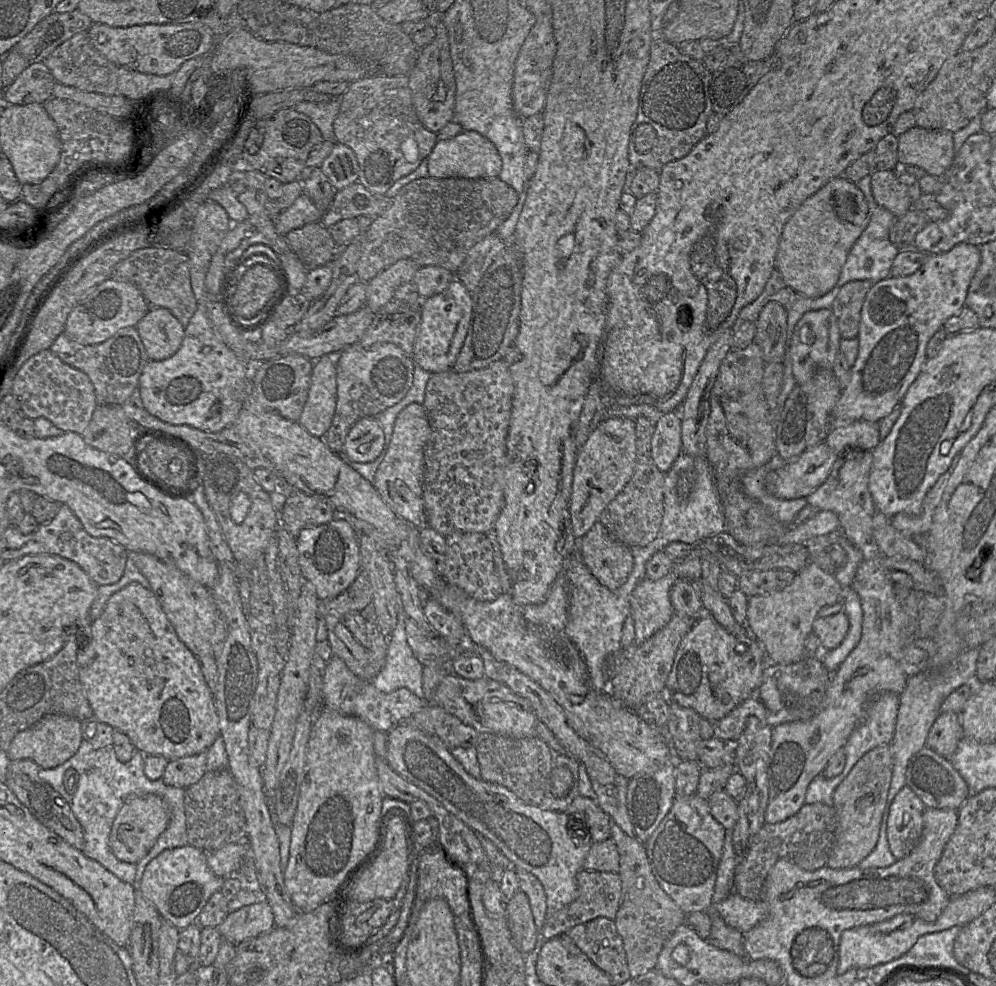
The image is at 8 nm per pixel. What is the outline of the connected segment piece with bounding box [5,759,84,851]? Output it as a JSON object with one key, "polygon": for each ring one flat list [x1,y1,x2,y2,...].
{"polygon":[[30,759,12,760,6,770,6,785,15,794,21,804,45,827,56,833,67,843,82,851,84,838,80,823,73,814,70,805,52,786,40,779,40,766]]}

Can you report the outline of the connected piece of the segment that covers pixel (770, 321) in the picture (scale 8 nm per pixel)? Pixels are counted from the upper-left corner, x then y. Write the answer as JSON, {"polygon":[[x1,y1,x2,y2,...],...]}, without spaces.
{"polygon":[[770,301,763,307,756,322,754,342,762,351,766,363,783,361,787,352,787,311,782,304]]}

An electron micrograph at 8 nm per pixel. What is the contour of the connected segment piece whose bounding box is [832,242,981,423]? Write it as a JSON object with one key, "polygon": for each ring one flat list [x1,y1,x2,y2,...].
{"polygon":[[961,242,947,252,928,254,921,267,910,275,889,276,872,284,861,310,857,337,858,356,851,367,849,383,841,389,833,409,833,423,850,423,857,420,879,422,896,406,900,406,903,397,928,359,926,347,929,340,950,317,959,314,964,308,968,288,980,264,980,259,979,246]]}

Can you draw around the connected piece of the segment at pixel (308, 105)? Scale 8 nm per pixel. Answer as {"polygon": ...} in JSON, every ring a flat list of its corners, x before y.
{"polygon":[[331,97,329,101,308,102,303,101,296,104,293,109,308,116,319,128,323,140,336,142,334,133,334,122,341,107,340,97]]}

